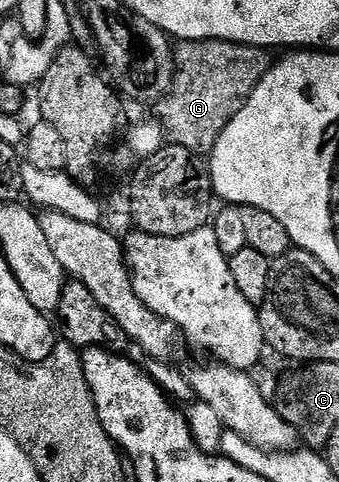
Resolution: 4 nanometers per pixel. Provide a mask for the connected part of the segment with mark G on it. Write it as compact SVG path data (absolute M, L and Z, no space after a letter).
M180 41L174 49L174 72L172 88L159 101L154 109L160 118L158 124L164 136L173 145L186 147L197 155L211 154L218 143L222 131L238 115L248 96L254 91L257 81L266 75L270 64L269 54L263 49L250 45L239 45L233 41Z

